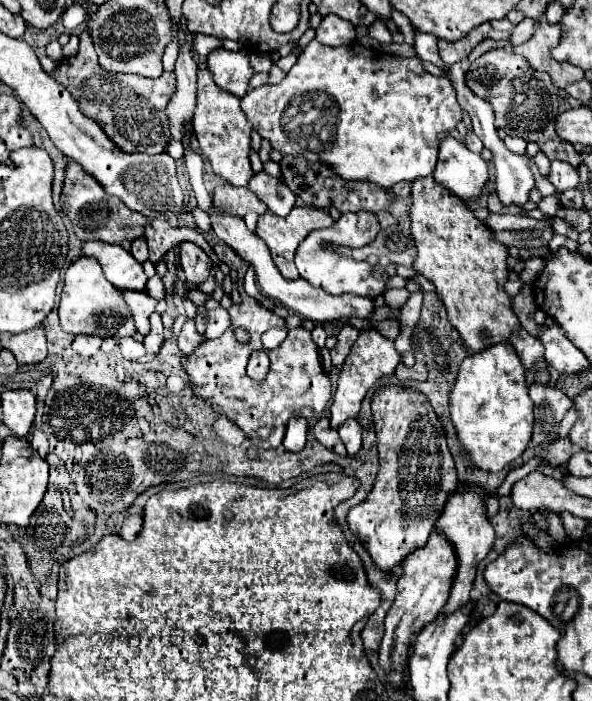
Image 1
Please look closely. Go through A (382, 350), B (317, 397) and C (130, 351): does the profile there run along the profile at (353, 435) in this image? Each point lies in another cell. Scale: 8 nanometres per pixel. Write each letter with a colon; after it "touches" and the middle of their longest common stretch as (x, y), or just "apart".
A: touches (345, 420)
B: apart
C: apart

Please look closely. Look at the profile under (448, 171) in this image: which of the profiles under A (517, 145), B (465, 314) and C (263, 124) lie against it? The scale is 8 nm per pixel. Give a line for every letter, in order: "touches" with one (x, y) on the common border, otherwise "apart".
A: apart
B: touches (446, 188)
C: touches (438, 153)

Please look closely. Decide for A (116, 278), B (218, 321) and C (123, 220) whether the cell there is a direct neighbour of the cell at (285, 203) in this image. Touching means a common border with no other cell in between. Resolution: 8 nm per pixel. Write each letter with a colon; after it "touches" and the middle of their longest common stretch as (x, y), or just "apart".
A: apart
B: apart
C: apart

